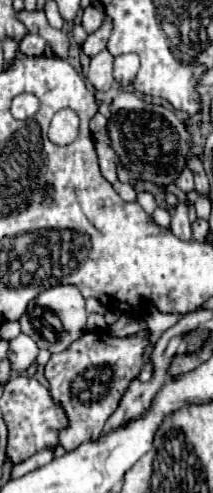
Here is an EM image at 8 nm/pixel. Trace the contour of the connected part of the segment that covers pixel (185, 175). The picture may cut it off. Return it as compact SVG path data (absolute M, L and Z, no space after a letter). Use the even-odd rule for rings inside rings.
M183 168L183 172L177 176L175 184L183 190L183 192L189 192L193 190L193 172L189 168Z

